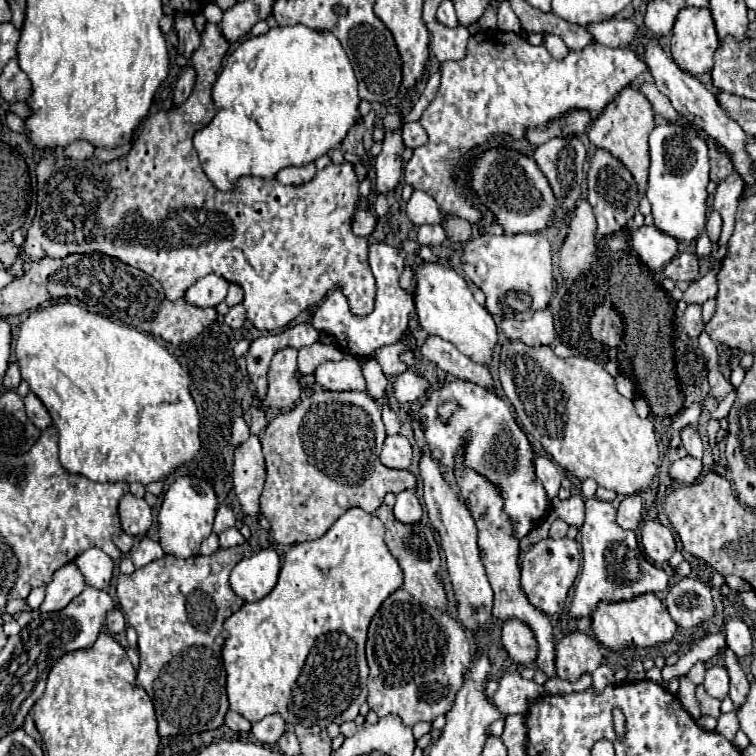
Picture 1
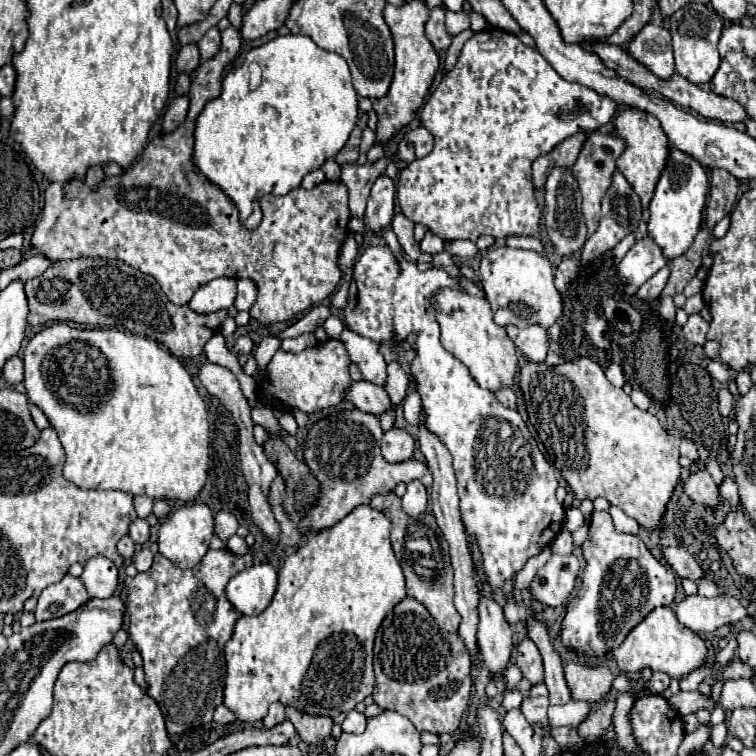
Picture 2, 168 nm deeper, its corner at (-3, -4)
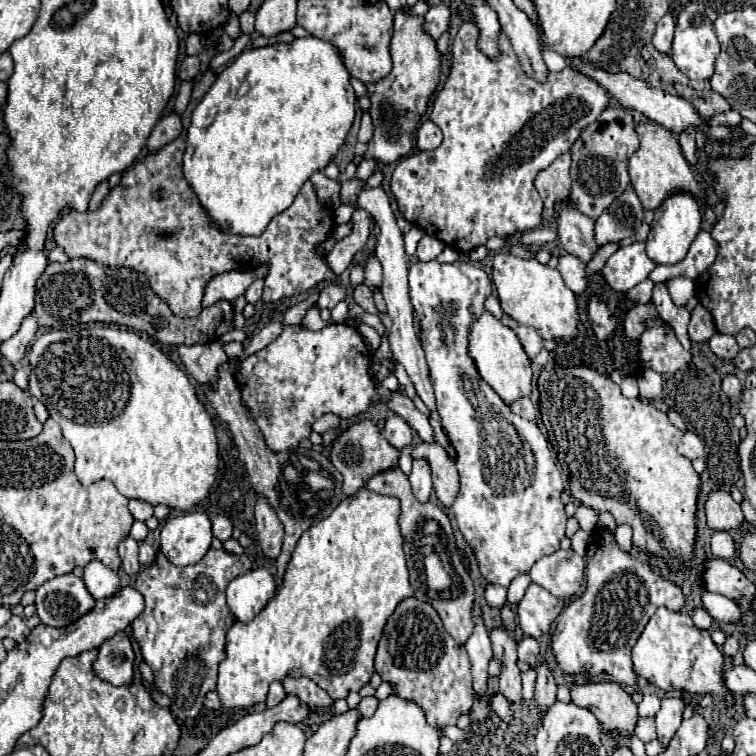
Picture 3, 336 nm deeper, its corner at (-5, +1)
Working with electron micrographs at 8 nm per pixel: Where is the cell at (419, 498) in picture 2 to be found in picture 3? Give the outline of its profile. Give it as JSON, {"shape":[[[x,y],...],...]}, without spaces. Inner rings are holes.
{"shape":[[[417,458],[413,460],[413,468],[409,474],[409,482],[413,486],[413,494],[419,502],[427,502],[429,494],[433,490],[433,482],[431,482],[431,466],[427,460]]]}

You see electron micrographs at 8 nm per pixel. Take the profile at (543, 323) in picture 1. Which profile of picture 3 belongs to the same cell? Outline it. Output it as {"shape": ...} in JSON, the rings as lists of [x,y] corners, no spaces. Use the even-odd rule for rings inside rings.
{"shape":[[[503,314],[501,322],[503,322],[505,326],[509,326],[509,328],[517,334],[517,338],[519,338],[521,344],[523,344],[525,354],[533,360],[533,358],[539,354],[539,350],[543,348],[543,338],[541,338],[533,328],[523,326],[523,324],[517,324],[517,322],[515,322],[511,316],[507,316],[507,314]]]}

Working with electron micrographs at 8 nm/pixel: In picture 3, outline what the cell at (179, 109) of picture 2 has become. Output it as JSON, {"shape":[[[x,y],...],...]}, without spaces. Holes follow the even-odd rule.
{"shape":[[[169,114],[169,116],[161,118],[147,140],[147,152],[151,154],[151,150],[159,150],[159,146],[165,146],[167,142],[171,142],[171,138],[177,138],[181,134],[181,130],[183,130],[183,126],[181,126],[181,118],[177,114]]]}

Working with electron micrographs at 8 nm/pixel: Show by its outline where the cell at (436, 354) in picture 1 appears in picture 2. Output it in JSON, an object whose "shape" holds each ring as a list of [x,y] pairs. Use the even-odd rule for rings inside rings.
{"shape":[[[503,387],[501,391],[493,391],[495,399],[501,401],[505,407],[515,407],[515,393],[509,387]]]}

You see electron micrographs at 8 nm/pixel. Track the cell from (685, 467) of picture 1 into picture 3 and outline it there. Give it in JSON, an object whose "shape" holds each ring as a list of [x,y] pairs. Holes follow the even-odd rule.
{"shape":[[[713,490],[709,494],[705,514],[711,530],[737,530],[745,522],[741,506],[725,490]]]}

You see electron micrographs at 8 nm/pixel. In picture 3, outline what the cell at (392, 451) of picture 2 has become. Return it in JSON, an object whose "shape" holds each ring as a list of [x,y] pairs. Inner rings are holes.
{"shape":[[[393,414],[393,416],[389,416],[387,422],[385,422],[383,436],[389,440],[391,446],[395,446],[395,448],[403,448],[403,446],[411,444],[413,432],[411,432],[411,426],[409,426],[403,418],[399,418],[397,414]]]}

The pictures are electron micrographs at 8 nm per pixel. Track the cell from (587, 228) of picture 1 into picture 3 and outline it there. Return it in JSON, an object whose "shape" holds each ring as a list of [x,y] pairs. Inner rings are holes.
{"shape":[[[607,108],[571,146],[571,202],[575,208],[597,220],[601,212],[629,186],[627,160],[639,148],[635,118],[625,108]]]}

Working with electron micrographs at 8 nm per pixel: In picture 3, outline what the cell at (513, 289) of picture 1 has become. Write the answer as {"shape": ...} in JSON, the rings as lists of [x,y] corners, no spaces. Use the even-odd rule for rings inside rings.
{"shape":[[[507,252],[493,258],[493,284],[499,292],[501,308],[519,324],[531,326],[543,340],[571,342],[579,334],[579,310],[575,294],[565,286],[559,270],[539,264],[535,258],[523,260]]]}

